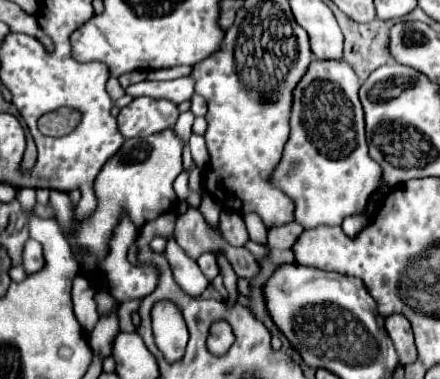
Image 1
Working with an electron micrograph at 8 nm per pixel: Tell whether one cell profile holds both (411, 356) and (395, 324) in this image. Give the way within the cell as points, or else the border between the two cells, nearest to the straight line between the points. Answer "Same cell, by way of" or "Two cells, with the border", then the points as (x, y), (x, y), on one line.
Same cell, by way of (406, 339)

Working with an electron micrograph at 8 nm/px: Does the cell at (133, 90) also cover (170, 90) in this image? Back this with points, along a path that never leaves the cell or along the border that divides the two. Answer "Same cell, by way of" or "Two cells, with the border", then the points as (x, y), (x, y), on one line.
Same cell, by way of (151, 88)

